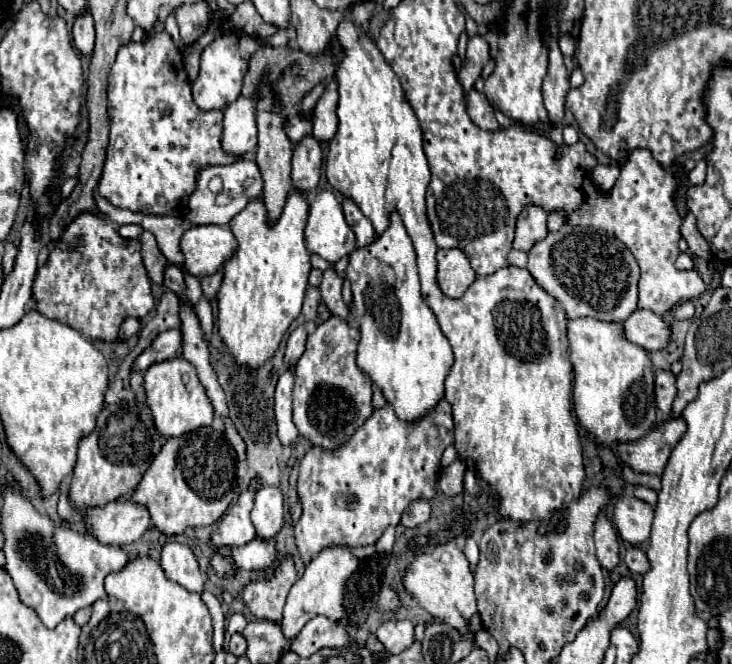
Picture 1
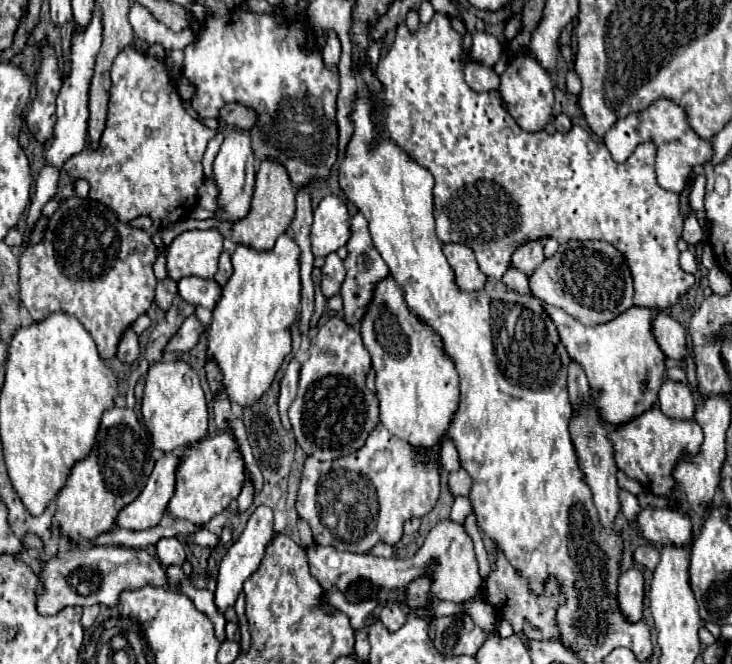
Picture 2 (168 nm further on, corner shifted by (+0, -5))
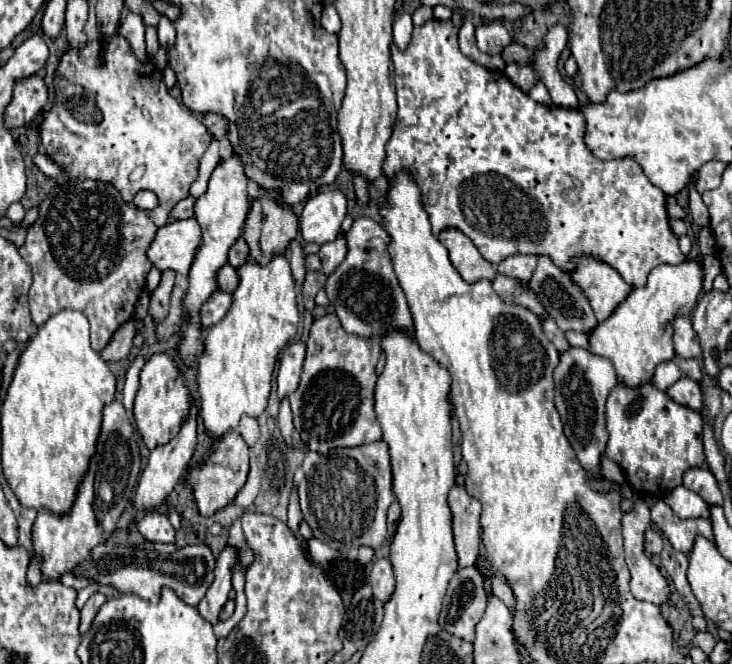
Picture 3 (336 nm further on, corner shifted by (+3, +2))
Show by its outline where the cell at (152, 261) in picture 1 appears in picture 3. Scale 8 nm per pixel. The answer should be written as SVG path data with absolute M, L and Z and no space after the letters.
M163 271L161 283L159 283L157 289L151 293L149 313L153 315L155 321L165 319L165 315L167 315L167 311L169 311L169 297L171 297L171 291L173 291L173 281L175 281L173 271Z

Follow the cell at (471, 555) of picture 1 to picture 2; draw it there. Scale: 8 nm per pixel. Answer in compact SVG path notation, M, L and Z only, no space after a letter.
M456 497L455 503L452 506L450 518L454 522L458 522L459 524L464 524L465 518L472 511L472 503L469 497Z

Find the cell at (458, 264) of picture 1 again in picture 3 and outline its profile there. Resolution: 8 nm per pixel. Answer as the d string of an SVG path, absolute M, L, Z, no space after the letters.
M445 229L439 233L439 241L447 247L449 259L463 277L463 281L477 283L481 279L489 279L489 281L495 279L497 271L489 261L481 257L481 253L467 235L463 235L457 229Z

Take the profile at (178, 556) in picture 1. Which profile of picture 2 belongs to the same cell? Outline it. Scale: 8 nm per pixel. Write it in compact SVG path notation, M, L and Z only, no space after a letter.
M172 536L172 538L160 538L154 546L156 546L158 560L160 560L164 566L182 564L182 562L186 560L184 546L182 546L182 542L180 542L176 536Z

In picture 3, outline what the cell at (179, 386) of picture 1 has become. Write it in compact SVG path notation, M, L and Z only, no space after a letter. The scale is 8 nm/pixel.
M165 353L153 355L145 363L145 367L141 369L139 377L141 377L141 381L139 381L141 387L137 391L135 407L133 407L135 425L137 425L137 431L143 437L143 443L149 449L155 449L157 445L169 443L177 435L177 431L181 429L183 421L189 417L189 411L191 411L191 391L187 387L187 379L181 373L181 369Z

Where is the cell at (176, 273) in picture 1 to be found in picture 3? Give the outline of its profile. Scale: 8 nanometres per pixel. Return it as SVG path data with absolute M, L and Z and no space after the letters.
M223 265L223 267L217 271L215 279L217 279L217 287L219 287L221 291L227 291L227 293L233 293L233 291L237 289L237 283L239 283L237 271L235 271L231 265Z

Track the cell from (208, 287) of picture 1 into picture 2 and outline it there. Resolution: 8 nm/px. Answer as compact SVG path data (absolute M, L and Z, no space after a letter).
M222 252L220 264L218 264L218 272L216 272L214 280L216 280L220 286L224 286L224 284L230 280L232 272L234 272L234 270L232 270L232 262L230 262L230 254L228 254L228 252Z

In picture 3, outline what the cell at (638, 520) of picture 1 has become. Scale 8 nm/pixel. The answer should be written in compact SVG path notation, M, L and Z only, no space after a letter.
M657 501L655 507L651 507L651 523L671 541L677 551L691 551L697 535L713 539L709 519L681 519L663 501Z

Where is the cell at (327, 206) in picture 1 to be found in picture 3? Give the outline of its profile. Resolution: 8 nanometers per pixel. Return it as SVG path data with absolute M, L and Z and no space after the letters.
M325 189L305 203L301 213L301 235L307 243L329 243L339 235L347 215L347 199L343 191Z

